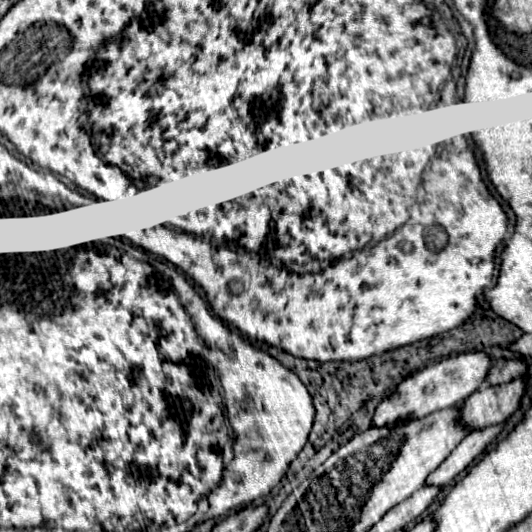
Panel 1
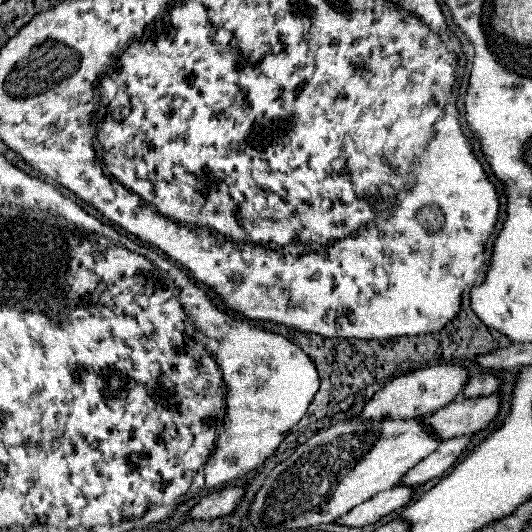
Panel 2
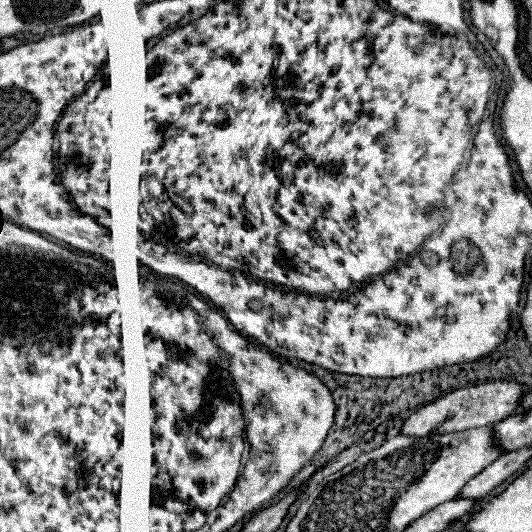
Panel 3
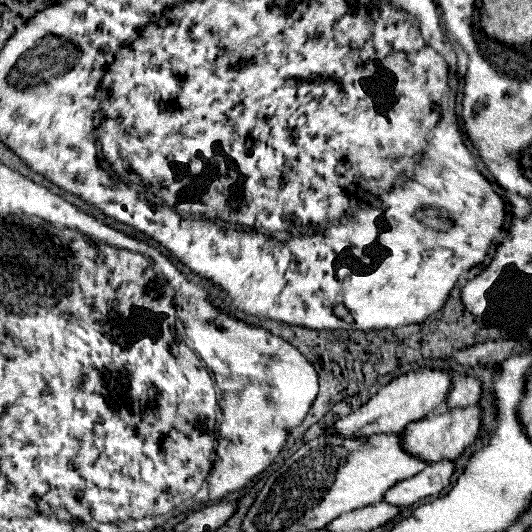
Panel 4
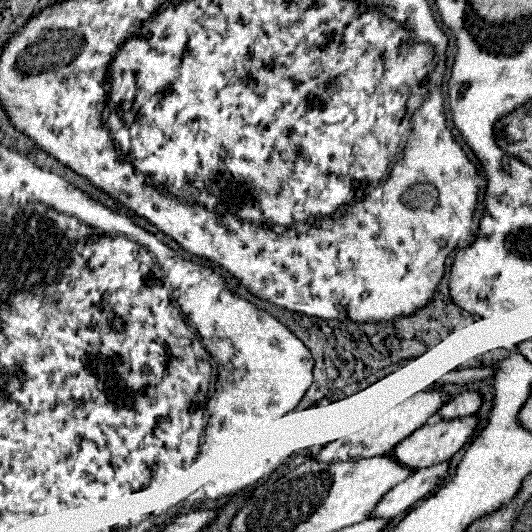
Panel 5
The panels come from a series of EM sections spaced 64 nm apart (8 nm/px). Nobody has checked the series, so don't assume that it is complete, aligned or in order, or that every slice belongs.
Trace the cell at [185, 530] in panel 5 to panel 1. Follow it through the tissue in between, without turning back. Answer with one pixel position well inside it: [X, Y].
[235, 529]

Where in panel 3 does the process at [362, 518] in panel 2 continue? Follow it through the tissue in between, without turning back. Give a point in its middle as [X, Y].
[446, 516]

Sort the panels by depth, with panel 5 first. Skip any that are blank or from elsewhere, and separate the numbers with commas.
5, 4, 2, 1, 3

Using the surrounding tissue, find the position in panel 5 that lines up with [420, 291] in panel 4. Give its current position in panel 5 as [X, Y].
[417, 286]

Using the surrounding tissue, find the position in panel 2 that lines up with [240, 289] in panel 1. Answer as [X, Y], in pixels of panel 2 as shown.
[242, 280]

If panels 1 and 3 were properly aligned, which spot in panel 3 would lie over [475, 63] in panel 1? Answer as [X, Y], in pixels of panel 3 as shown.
[504, 96]

